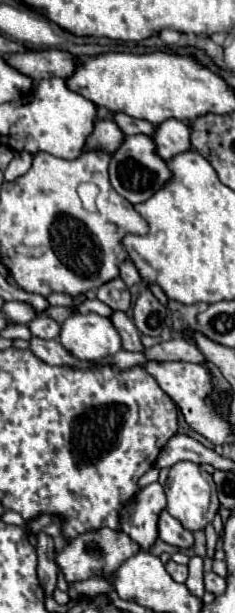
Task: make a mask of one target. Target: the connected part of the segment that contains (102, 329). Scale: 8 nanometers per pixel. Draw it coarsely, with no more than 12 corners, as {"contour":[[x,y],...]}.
{"contour":[[71,315],[59,341],[77,359],[103,359],[121,349],[111,319]]}

